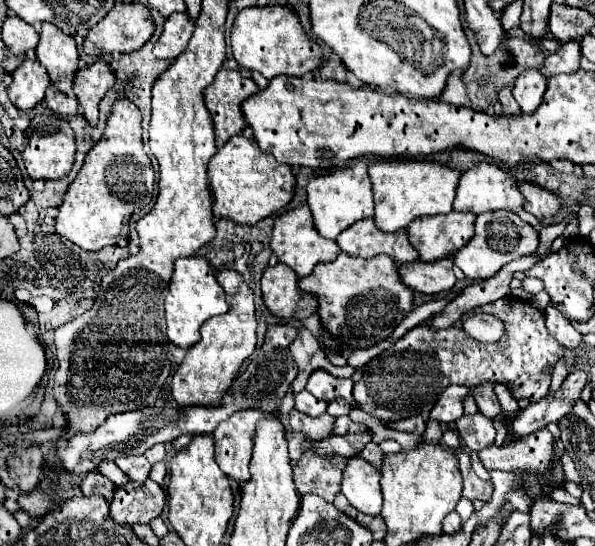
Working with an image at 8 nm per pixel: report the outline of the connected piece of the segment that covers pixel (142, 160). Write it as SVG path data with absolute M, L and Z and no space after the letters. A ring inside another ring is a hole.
M123 99L113 105L113 111L107 119L105 133L97 145L85 155L85 163L77 173L75 181L69 185L63 205L59 207L57 215L57 233L65 239L73 241L85 251L101 251L107 245L115 245L119 237L129 237L129 219L137 209L143 209L153 197L153 167L151 159L143 151L141 141L141 111L131 101Z

